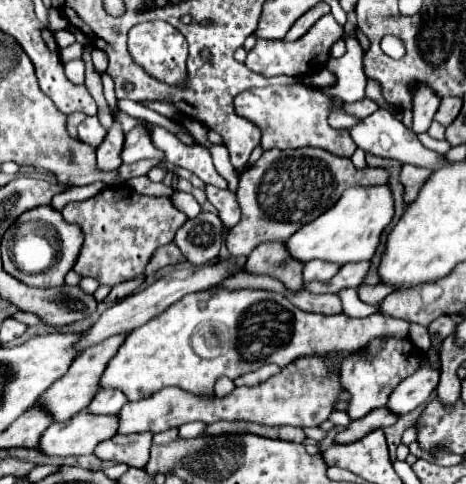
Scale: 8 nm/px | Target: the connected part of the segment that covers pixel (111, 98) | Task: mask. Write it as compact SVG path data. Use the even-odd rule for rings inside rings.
M104 72L102 74L102 80L104 80L104 98L106 98L106 102L110 104L110 106L116 106L116 96L114 96L114 82L112 82L112 78Z

